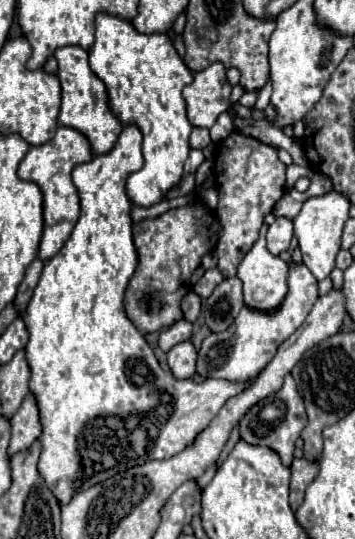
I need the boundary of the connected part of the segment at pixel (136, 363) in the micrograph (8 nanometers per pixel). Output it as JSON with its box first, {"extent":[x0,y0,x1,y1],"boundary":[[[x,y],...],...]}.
{"extent":[22,126,252,506],"boundary":[[[126,126],[112,152],[94,156],[90,162],[74,168],[72,180],[80,196],[80,218],[58,256],[44,264],[40,282],[34,288],[22,318],[30,334],[24,348],[32,372],[30,392],[36,398],[42,424],[42,434],[38,438],[42,446],[38,474],[50,492],[54,492],[60,506],[68,504],[74,492],[100,484],[126,468],[134,468],[148,460],[164,460],[182,452],[194,442],[196,434],[210,424],[228,398],[252,384],[228,380],[204,380],[202,384],[196,384],[192,380],[172,378],[170,372],[160,368],[144,336],[126,318],[122,298],[138,264],[132,242],[132,204],[126,196],[126,180],[132,172],[140,170],[142,164],[142,134],[136,126]]]}

